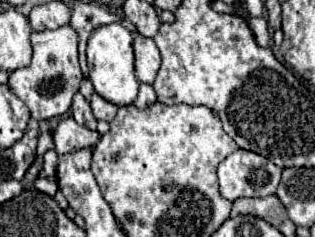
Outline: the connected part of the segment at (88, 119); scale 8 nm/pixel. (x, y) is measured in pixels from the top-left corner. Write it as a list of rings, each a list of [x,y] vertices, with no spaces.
[[[76,94],[74,96],[74,102],[72,102],[72,118],[78,122],[78,124],[82,124],[82,126],[86,126],[88,130],[96,130],[96,118],[94,118],[94,114],[92,114],[92,108],[90,108],[90,102],[82,96],[82,94]]]

